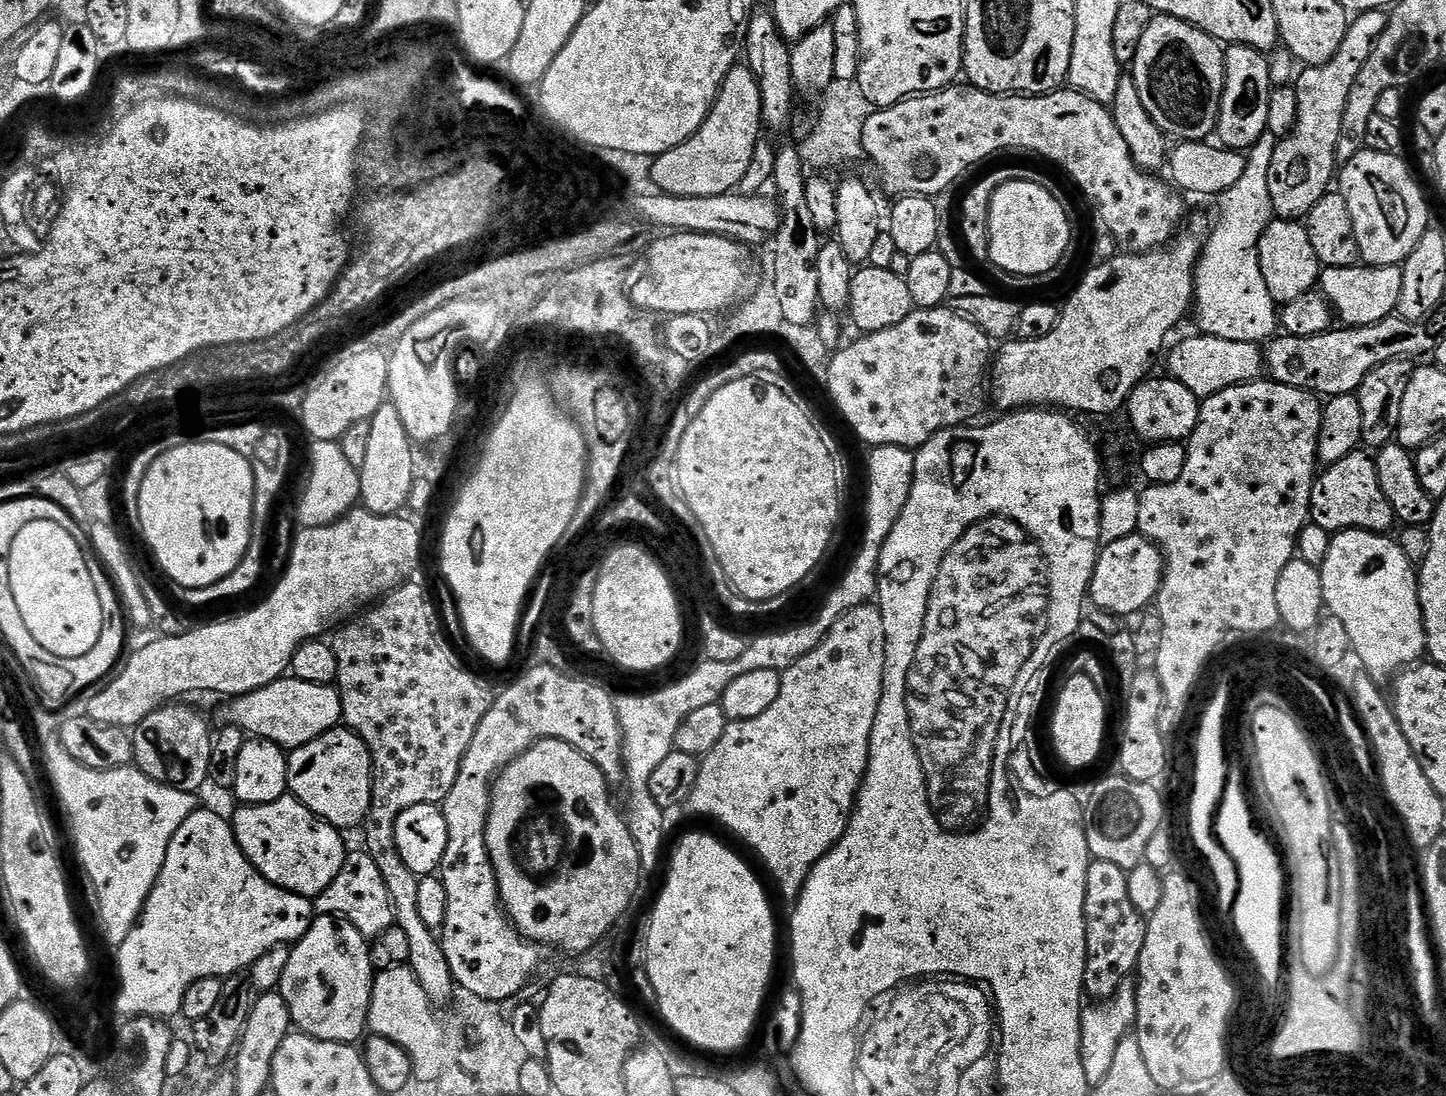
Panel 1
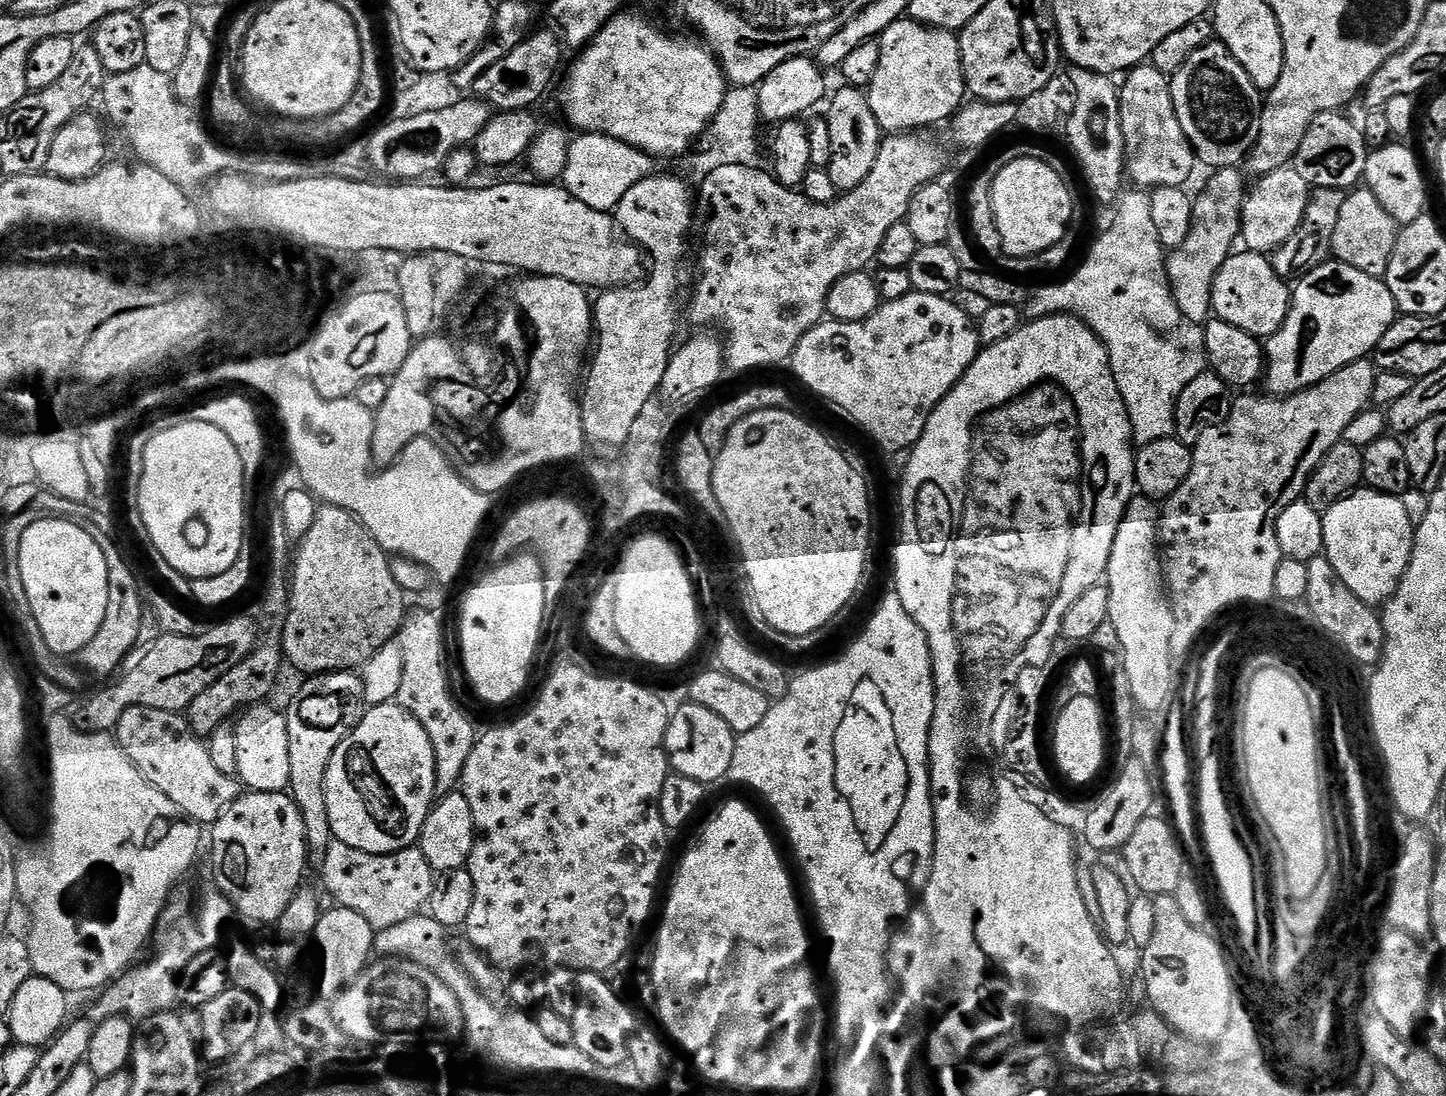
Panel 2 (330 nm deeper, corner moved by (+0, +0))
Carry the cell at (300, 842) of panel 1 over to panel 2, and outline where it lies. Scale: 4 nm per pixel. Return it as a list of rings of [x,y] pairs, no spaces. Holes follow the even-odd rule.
[[[245,791],[211,825],[212,872],[216,875],[215,887],[224,893],[233,909],[240,912],[256,926],[272,926],[282,918],[290,898],[305,883],[304,868],[309,867],[308,843],[302,814],[287,791],[254,792]]]

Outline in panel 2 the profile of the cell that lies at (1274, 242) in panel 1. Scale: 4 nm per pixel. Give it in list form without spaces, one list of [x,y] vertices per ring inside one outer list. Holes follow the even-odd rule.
[[[1295,166],[1279,168],[1270,174],[1259,177],[1256,185],[1249,187],[1244,202],[1244,219],[1242,221],[1242,244],[1250,252],[1261,254],[1275,253],[1298,230],[1306,214],[1310,186]]]

